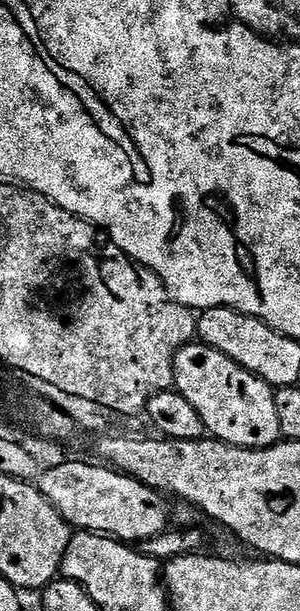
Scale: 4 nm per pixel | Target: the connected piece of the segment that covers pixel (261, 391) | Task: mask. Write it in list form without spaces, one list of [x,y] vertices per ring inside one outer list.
[[[201,342],[184,345],[174,359],[173,387],[181,396],[188,398],[188,402],[192,402],[192,407],[196,409],[196,414],[200,414],[207,433],[213,439],[223,440],[237,448],[271,448],[273,444],[279,443],[282,431],[276,415],[275,389],[232,362],[232,358],[220,354],[220,350],[209,348]]]

